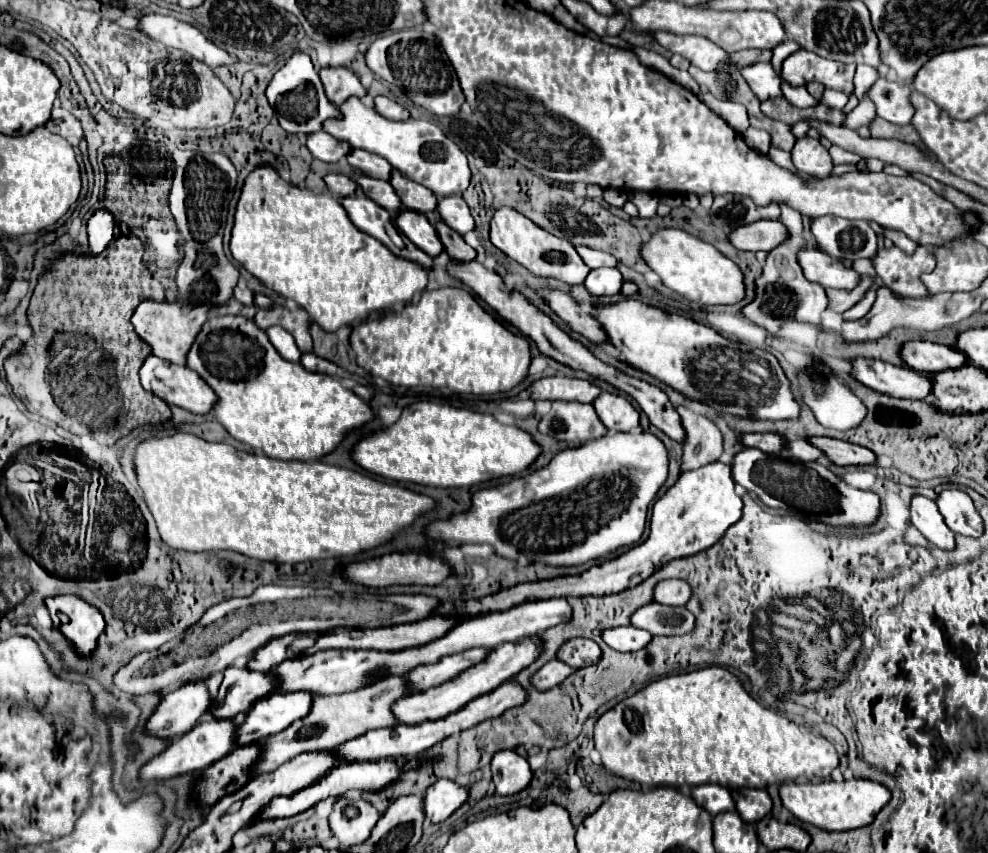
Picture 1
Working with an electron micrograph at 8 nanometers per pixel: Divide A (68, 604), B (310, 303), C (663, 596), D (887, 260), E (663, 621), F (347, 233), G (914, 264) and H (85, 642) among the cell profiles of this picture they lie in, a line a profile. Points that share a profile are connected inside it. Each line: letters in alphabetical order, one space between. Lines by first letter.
A H
B F
C
D G
E

